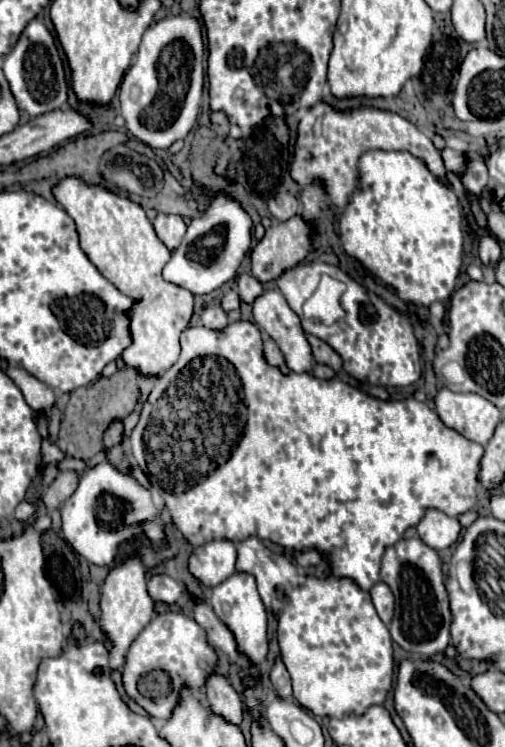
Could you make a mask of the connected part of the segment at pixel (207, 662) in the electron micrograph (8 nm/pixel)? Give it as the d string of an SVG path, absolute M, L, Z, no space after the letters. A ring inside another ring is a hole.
M178 611L156 615L150 621L150 625L146 625L144 631L132 641L125 658L122 681L124 681L126 693L130 695L132 701L138 703L142 709L146 709L152 717L160 721L168 721L168 717L172 717L172 709L180 703L182 687L190 687L192 695L196 695L196 691L198 693L204 691L204 681L208 681L208 675L214 673L218 665L218 653L208 643L208 635L204 633L204 629L196 623L194 617L178 613ZM152 669L164 669L172 677L172 693L160 701L152 701L152 699L141 701L144 697L137 689L138 681L141 675Z

